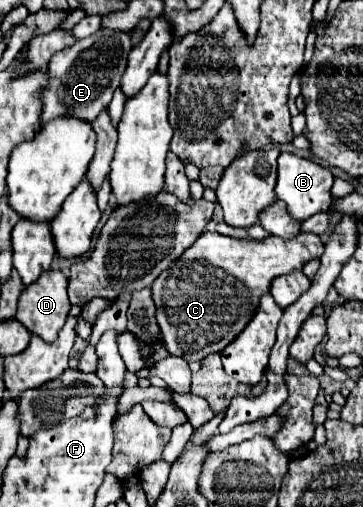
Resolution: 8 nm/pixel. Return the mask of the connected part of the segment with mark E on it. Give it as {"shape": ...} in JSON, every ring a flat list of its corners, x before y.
{"shape":[[100,29,94,35,80,39,72,47,56,53,48,63,48,85,40,93,40,127,56,117,76,117,92,123,110,105,112,95,120,85,130,49,130,35]]}

